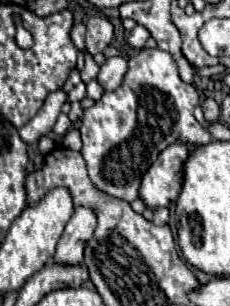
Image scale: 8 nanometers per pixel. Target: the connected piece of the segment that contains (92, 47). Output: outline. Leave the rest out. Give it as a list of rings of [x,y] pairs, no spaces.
[[[92,16],[92,18],[88,18],[86,28],[88,28],[88,32],[86,32],[86,50],[92,56],[96,56],[98,52],[102,52],[110,44],[110,40],[114,36],[114,26],[108,18]]]

